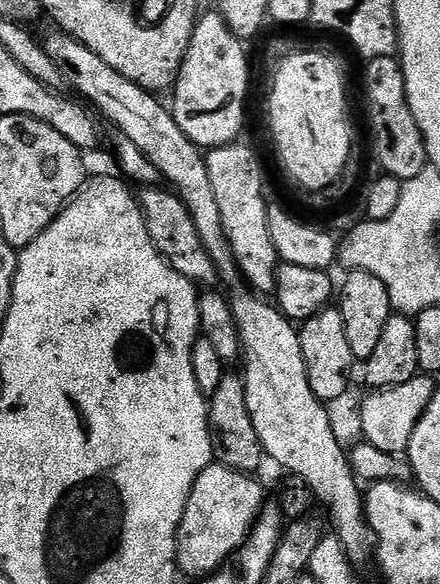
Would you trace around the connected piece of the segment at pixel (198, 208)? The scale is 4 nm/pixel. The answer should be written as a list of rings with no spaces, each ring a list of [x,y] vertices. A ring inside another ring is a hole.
[[[62,31],[54,32],[45,39],[43,37],[41,44],[63,77],[66,88],[76,89],[88,106],[96,105],[98,116],[104,122],[112,121],[120,129],[118,132],[122,137],[135,143],[137,150],[153,163],[153,167],[157,167],[160,178],[168,181],[166,184],[174,187],[185,207],[189,207],[197,235],[201,235],[201,243],[205,243],[205,251],[209,251],[209,259],[213,259],[217,267],[219,281],[231,288],[231,310],[243,344],[241,361],[247,364],[247,370],[242,370],[241,376],[249,415],[253,419],[257,439],[261,439],[263,452],[284,469],[284,474],[305,479],[314,500],[327,508],[325,517],[330,528],[331,525],[335,528],[335,537],[343,548],[340,550],[351,560],[352,566],[359,567],[363,552],[369,549],[369,530],[363,515],[364,490],[351,469],[348,450],[345,445],[343,449],[331,426],[328,406],[319,401],[317,395],[313,395],[313,387],[309,387],[299,329],[270,300],[256,295],[239,272],[233,247],[221,223],[221,211],[217,211],[204,150],[192,143],[181,127],[177,127],[174,113],[158,101],[160,98],[156,94],[113,71],[101,55],[89,51],[89,47],[82,45],[76,37],[68,37]]]

